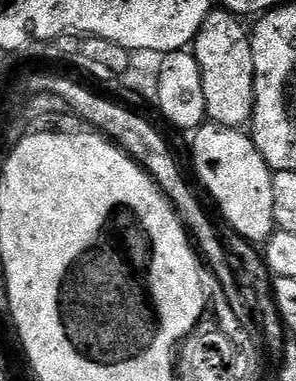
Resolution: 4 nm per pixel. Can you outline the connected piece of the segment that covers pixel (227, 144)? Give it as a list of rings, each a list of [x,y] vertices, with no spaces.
[[[204,124],[191,135],[192,166],[200,182],[212,193],[224,213],[223,221],[253,244],[267,243],[276,230],[274,220],[273,171],[256,151],[256,145],[243,129]]]

